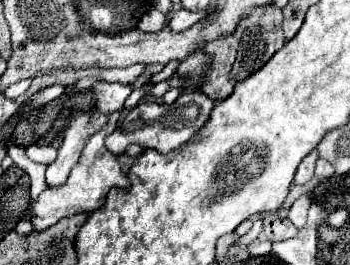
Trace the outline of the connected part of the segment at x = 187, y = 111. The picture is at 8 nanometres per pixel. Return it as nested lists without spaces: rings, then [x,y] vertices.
[[[181,92],[181,96],[171,106],[143,100],[121,120],[121,126],[105,138],[105,146],[115,156],[123,154],[129,144],[139,144],[141,148],[155,148],[161,154],[167,154],[171,150],[179,148],[181,144],[189,142],[193,138],[193,134],[197,134],[207,124],[213,106],[215,106],[215,102],[207,96],[203,96],[203,92],[191,92],[191,94]]]

